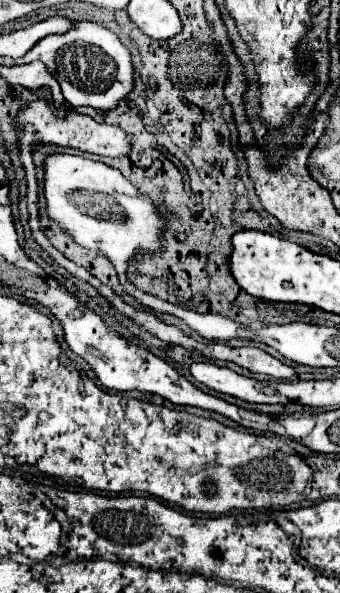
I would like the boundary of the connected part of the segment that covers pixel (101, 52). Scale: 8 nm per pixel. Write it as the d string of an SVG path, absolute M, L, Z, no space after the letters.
M76 22L76 28L64 36L46 36L28 54L18 58L18 64L28 64L34 60L42 60L56 76L62 94L72 108L90 106L94 110L112 110L134 88L130 50L114 32L96 22Z

